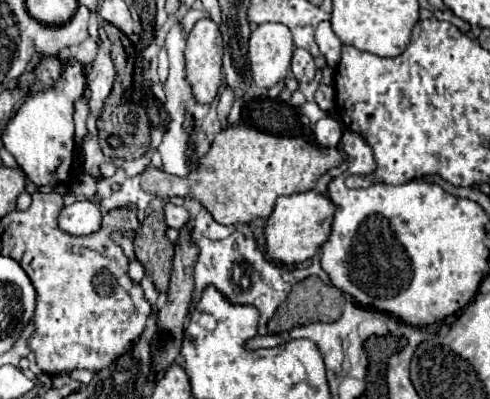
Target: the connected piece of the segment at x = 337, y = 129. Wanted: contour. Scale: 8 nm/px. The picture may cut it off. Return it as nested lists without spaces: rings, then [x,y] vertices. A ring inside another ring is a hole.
[[[324,117],[316,123],[316,141],[322,145],[322,147],[338,147],[340,139],[342,139],[342,125],[340,121],[336,121],[334,117]]]

